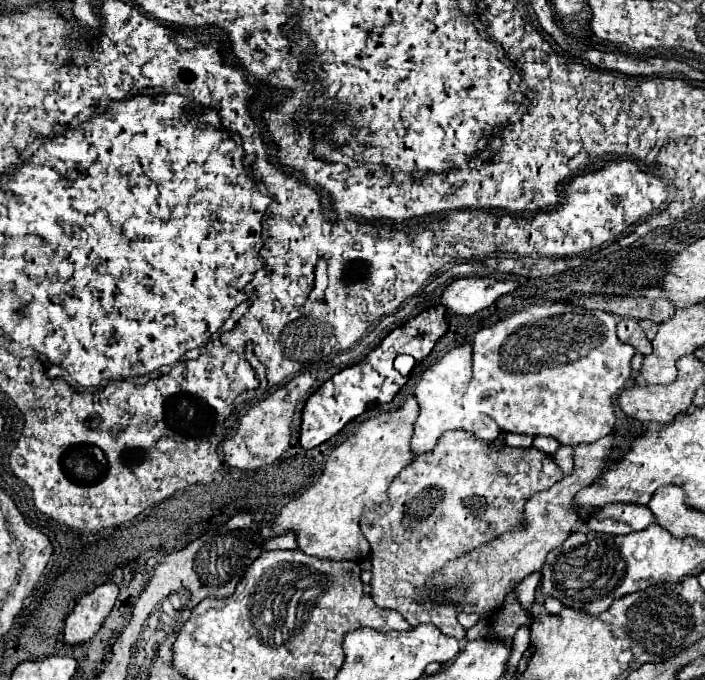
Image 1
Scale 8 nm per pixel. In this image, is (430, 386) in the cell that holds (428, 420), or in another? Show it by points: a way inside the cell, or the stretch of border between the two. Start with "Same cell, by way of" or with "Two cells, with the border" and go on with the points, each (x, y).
Same cell, by way of (434, 413)

